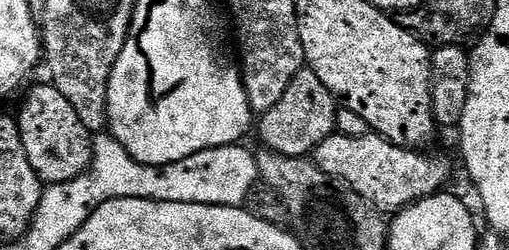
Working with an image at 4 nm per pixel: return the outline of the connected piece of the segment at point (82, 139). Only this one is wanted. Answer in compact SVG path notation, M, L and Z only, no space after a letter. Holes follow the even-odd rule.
M52 85L35 87L27 95L27 102L23 105L20 115L17 115L19 136L25 145L25 153L44 184L52 185L63 182L73 182L83 177L83 167L87 167L87 131L88 124L85 121L77 121L79 115L73 115L69 105L57 105L57 99L61 93ZM41 107L57 107L57 111L63 111L59 115L39 115ZM37 119L49 119L51 123L37 121Z

